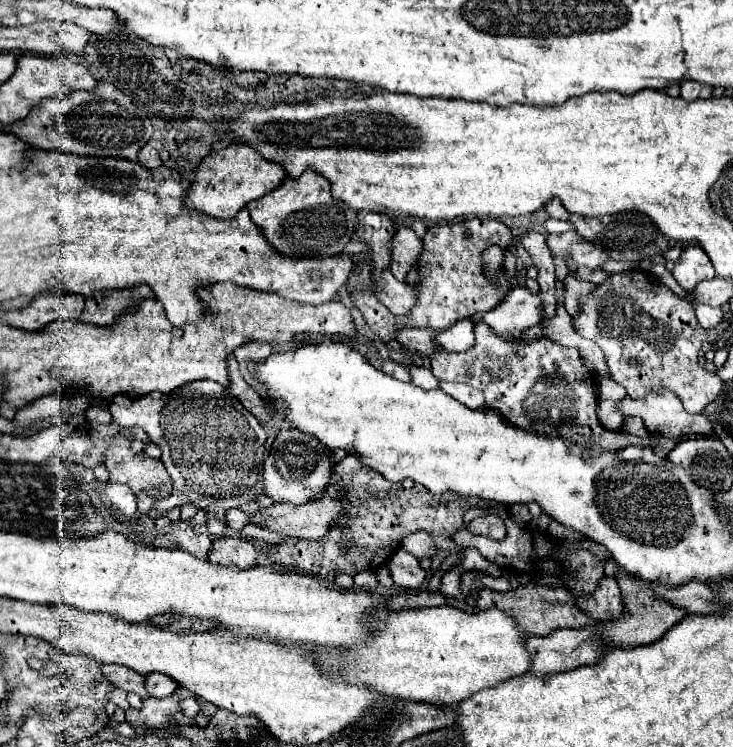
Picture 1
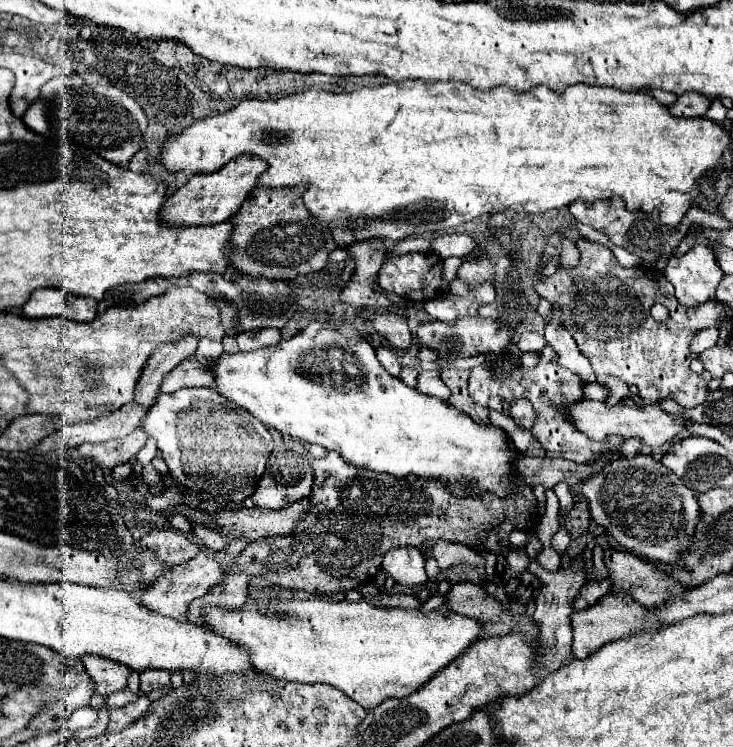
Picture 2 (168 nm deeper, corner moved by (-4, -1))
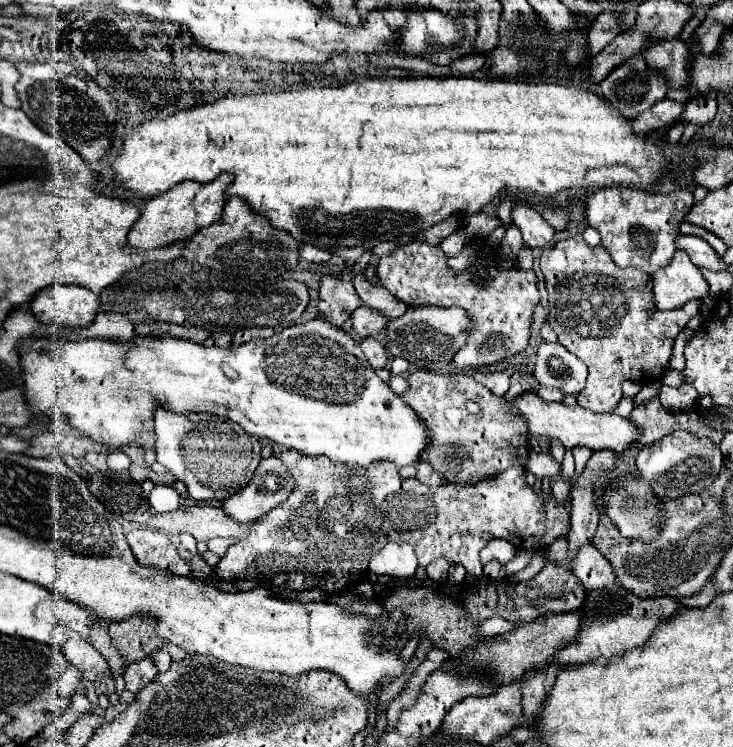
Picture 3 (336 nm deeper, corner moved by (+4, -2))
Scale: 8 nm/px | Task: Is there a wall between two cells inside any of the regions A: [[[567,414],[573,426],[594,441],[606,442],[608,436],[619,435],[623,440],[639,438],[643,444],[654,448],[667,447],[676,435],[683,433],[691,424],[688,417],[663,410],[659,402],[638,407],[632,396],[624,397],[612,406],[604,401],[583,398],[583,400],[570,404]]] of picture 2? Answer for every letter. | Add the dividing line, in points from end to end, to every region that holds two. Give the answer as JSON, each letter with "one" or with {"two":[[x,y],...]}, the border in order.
{"A":"one"}

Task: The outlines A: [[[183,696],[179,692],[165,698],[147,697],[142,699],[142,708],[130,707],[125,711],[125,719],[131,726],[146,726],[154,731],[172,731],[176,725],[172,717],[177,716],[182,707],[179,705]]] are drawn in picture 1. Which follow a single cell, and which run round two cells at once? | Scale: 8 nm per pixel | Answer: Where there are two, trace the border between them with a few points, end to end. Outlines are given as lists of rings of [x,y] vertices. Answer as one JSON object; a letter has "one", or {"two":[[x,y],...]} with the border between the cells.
{"A":"one"}

